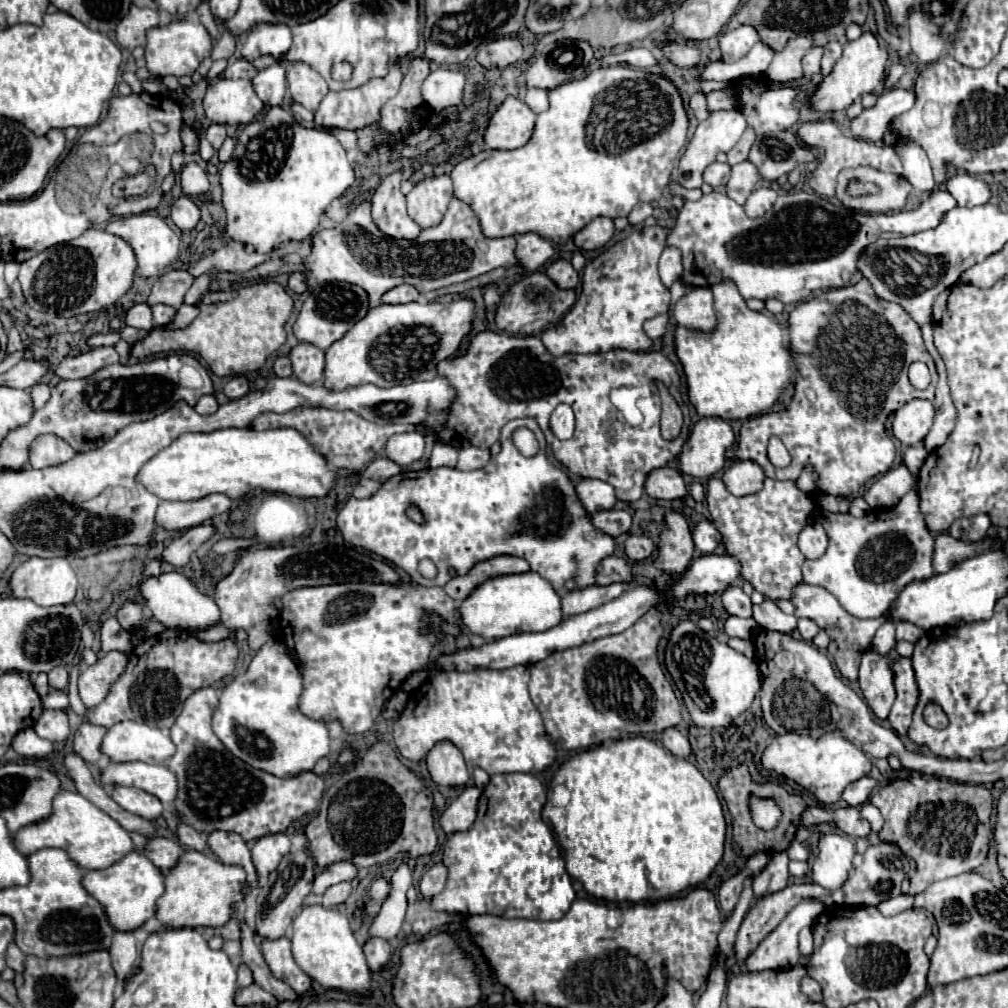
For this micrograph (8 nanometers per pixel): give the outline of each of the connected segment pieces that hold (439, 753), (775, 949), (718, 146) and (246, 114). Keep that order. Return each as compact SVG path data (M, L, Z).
M437 742L427 754L427 768L431 778L443 786L467 784L469 772L459 748L451 742Z
M803 900L795 910L791 910L785 920L757 946L757 950L747 958L747 970L791 970L801 966L799 954L799 930L817 920L825 910L823 902Z
M719 110L719 112L713 112L707 120L703 120L697 126L697 130L693 134L693 140L687 146L687 152L683 154L683 158L679 162L677 182L683 188L701 188L701 184L703 184L703 170L711 162L715 162L717 152L735 146L735 142L741 138L745 128L747 128L747 122L745 122L745 116L741 114L741 110Z
M217 80L207 88L203 106L211 122L227 126L249 124L261 118L263 112L263 102L253 92L249 80Z

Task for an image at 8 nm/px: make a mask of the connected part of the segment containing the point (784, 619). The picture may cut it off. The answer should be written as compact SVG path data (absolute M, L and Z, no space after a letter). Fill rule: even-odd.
M765 598L765 602L759 606L753 604L753 620L761 628L777 630L777 632L785 632L785 634L791 634L795 630L795 622L797 622L795 616L783 614L769 598Z

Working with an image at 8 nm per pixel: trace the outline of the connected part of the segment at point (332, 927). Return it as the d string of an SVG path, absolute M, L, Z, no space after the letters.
M321 904L303 906L293 918L293 936L291 936L293 958L299 964L299 968L313 980L317 980L321 986L369 994L371 970L367 966L362 947L368 937L371 923L372 920L365 922L363 919L356 919L354 911L348 910L344 905L337 908L325 908Z

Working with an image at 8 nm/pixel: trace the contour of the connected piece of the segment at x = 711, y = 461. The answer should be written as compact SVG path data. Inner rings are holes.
M701 418L679 452L679 470L693 478L711 478L725 468L725 450L735 444L729 422Z

